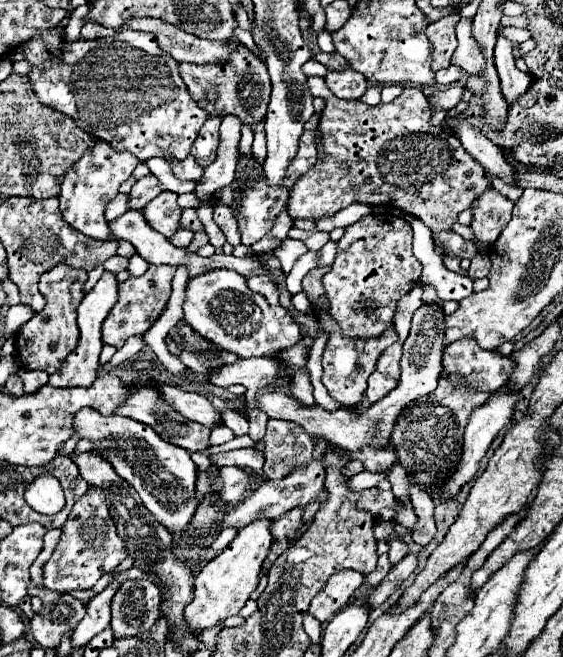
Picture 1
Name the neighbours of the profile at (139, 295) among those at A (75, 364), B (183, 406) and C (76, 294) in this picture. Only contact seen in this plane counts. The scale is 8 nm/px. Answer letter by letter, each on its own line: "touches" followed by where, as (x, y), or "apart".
A: touches (107, 314)
B: apart
C: apart

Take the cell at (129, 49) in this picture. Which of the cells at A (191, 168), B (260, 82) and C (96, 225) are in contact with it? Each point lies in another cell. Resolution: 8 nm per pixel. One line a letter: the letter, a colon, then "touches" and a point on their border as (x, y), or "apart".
A: touches (179, 160)
B: touches (189, 92)
C: touches (117, 150)

